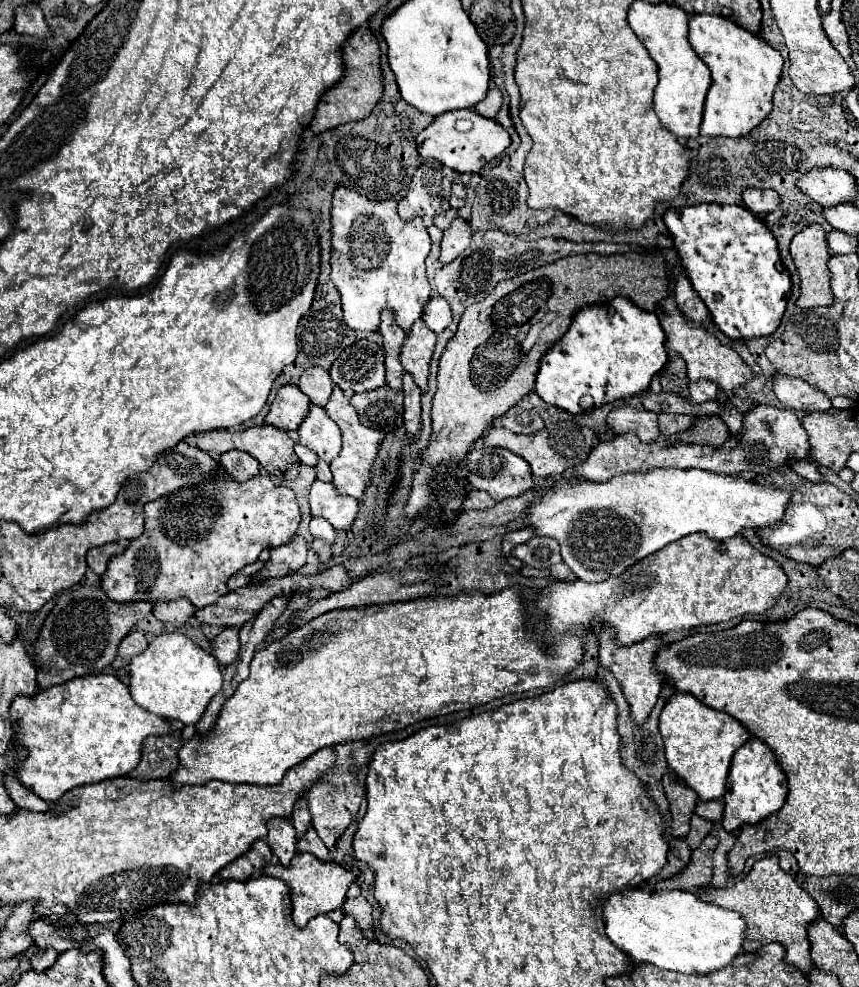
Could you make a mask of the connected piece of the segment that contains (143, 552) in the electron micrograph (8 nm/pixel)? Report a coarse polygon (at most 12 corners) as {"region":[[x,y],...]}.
{"region":[[224,469],[144,505],[114,601],[202,609],[298,531],[296,495]]}

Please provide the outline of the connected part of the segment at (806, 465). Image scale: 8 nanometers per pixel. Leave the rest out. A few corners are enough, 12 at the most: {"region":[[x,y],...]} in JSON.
{"region":[[808,459],[792,463],[798,475],[810,481],[822,481],[818,467]]}

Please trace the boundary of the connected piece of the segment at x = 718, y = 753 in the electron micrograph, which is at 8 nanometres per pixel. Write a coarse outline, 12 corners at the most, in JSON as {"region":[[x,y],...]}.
{"region":[[690,693],[660,713],[668,767],[702,801],[752,735]]}

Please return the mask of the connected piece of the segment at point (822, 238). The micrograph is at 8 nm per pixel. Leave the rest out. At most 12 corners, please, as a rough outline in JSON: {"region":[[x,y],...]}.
{"region":[[808,225],[790,241],[798,307],[832,305],[826,231]]}

